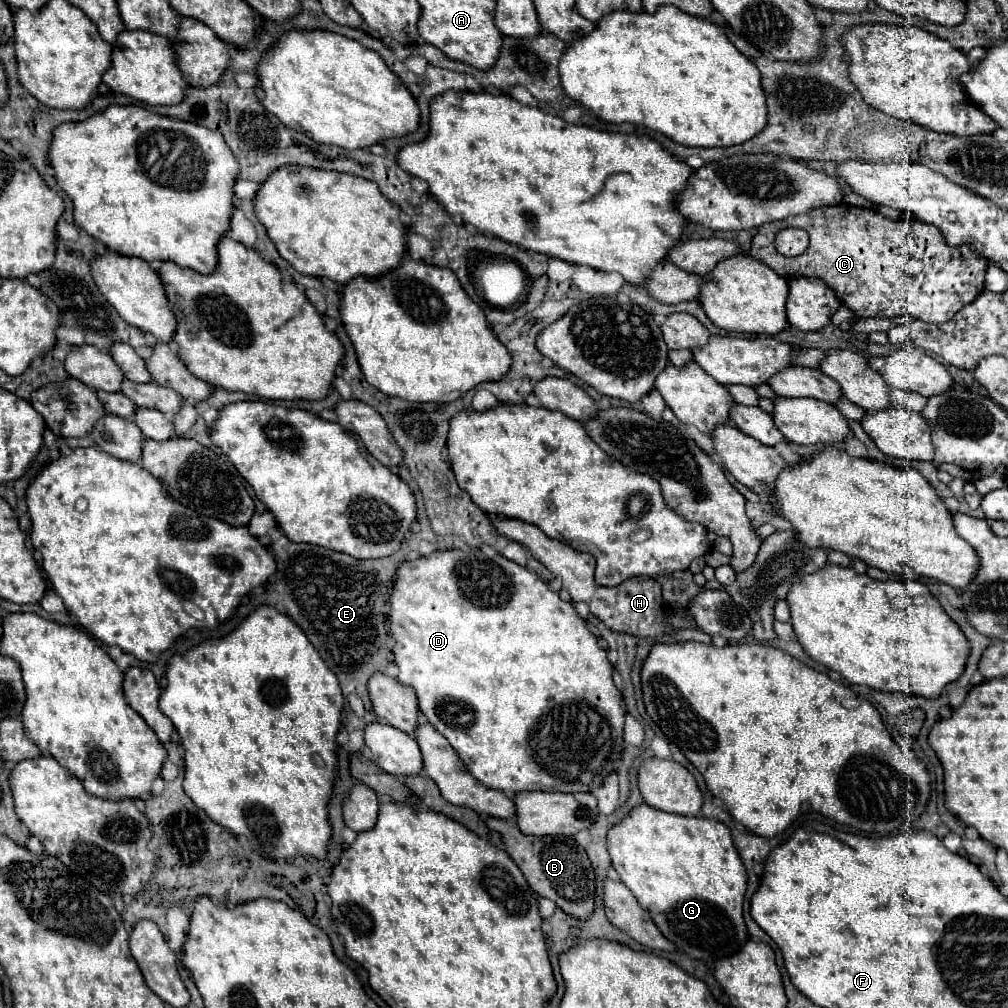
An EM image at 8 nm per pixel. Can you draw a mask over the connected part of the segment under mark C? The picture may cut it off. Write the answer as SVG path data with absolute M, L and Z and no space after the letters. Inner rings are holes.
M849 204L823 206L817 210L809 210L807 214L797 214L767 224L753 236L749 254L765 262L771 270L775 270L783 278L797 278L797 276L821 278L835 292L839 302L847 306L851 312L855 312L859 318L913 316L933 324L951 320L963 306L973 302L985 288L985 272L987 272L987 260L981 258L979 252L971 250L969 244L949 246L941 230L937 230L931 224L921 222L912 216L891 220L883 218L875 210L857 208ZM787 226L801 228L809 234L807 250L793 258L779 254L775 248L775 234Z

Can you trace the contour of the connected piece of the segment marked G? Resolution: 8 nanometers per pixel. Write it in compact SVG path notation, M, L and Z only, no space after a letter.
M639 804L619 824L609 828L607 850L621 882L633 892L641 908L651 914L659 932L687 956L703 962L711 958L713 962L735 954L747 942L743 922L747 872L733 846L731 832L723 822L699 816L677 816Z

